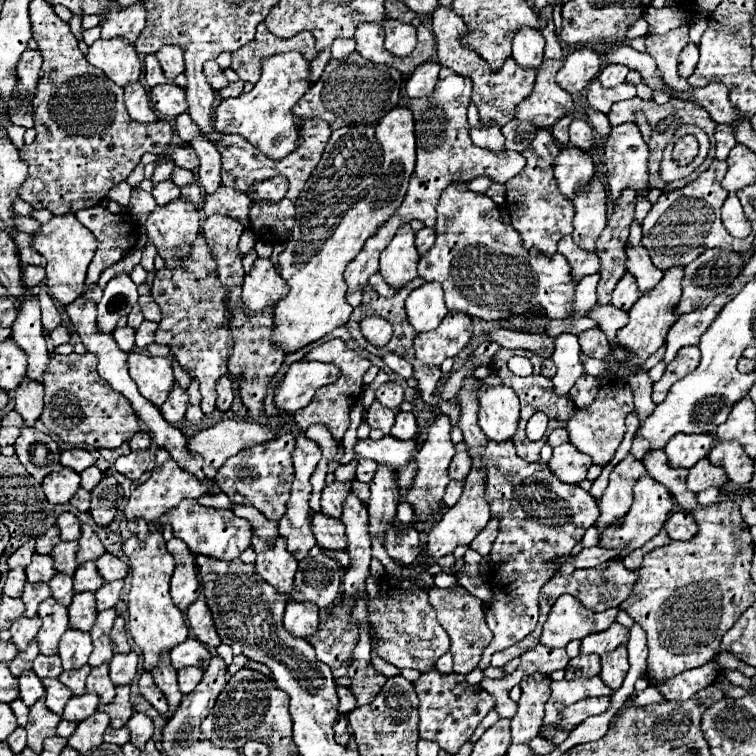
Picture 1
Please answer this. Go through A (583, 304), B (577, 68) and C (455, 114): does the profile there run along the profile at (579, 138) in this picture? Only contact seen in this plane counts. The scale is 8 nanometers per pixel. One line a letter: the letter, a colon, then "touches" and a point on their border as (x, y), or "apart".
A: apart
B: apart
C: apart

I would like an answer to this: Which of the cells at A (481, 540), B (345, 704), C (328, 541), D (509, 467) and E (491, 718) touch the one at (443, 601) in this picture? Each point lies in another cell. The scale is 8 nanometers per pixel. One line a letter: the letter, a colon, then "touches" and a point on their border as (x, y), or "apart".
A: apart
B: apart
C: apart
D: touches (490, 630)
E: apart

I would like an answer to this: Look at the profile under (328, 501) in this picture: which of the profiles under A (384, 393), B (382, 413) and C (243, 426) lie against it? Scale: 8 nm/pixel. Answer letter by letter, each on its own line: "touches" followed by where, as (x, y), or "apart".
A: apart
B: apart
C: apart

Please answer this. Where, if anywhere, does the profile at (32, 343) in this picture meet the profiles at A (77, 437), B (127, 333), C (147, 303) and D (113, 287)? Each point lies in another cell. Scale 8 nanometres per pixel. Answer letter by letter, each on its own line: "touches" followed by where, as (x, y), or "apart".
A: touches (46, 369)
B: apart
C: apart
D: apart

